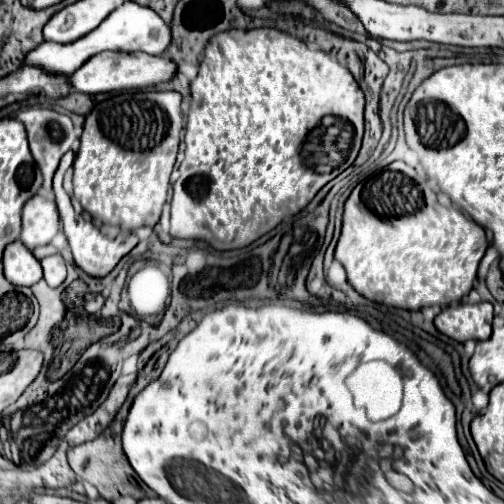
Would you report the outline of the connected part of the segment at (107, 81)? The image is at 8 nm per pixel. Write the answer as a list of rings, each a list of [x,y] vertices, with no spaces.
[[[100,52],[100,56],[92,56],[84,66],[80,66],[68,80],[74,92],[80,94],[100,94],[112,90],[126,90],[126,88],[146,88],[158,82],[166,82],[174,76],[176,66],[172,60],[164,56],[148,56],[142,52],[124,54],[124,52]]]

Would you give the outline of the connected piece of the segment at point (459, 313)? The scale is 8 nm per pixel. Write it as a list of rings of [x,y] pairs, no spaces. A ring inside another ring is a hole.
[[[462,302],[458,306],[448,306],[446,310],[442,310],[436,316],[434,324],[442,334],[456,342],[488,340],[488,336],[492,334],[492,318],[494,308],[490,302]]]

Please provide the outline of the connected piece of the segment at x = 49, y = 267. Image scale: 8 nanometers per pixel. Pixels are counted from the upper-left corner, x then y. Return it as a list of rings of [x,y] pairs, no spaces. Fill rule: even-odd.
[[[60,254],[44,258],[42,268],[44,268],[44,280],[48,286],[56,288],[66,280],[66,264],[64,264],[64,258]]]

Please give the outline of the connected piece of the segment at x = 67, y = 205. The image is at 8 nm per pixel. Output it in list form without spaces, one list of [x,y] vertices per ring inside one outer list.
[[[66,152],[62,156],[62,160],[60,160],[60,166],[58,166],[56,174],[54,174],[54,194],[56,194],[58,212],[60,212],[60,218],[62,218],[62,228],[64,228],[64,234],[68,238],[68,242],[70,242],[70,248],[72,248],[72,254],[74,254],[74,262],[86,274],[96,276],[96,278],[104,278],[106,274],[110,274],[114,270],[114,266],[122,260],[122,256],[126,256],[138,244],[138,238],[132,232],[120,232],[116,238],[110,238],[104,232],[100,232],[92,222],[84,220],[80,214],[74,212],[70,196],[66,194],[66,190],[62,186],[62,178],[64,178],[66,170],[72,166],[72,160],[74,160],[74,152]]]

